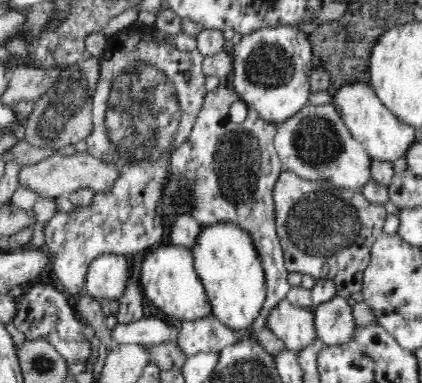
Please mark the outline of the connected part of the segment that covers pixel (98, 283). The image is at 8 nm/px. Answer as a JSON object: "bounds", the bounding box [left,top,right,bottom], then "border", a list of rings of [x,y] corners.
{"bounds":[85,253,129,301],"border":[[[105,253],[90,263],[85,293],[98,300],[120,301],[129,284],[129,264],[126,255]]]}

